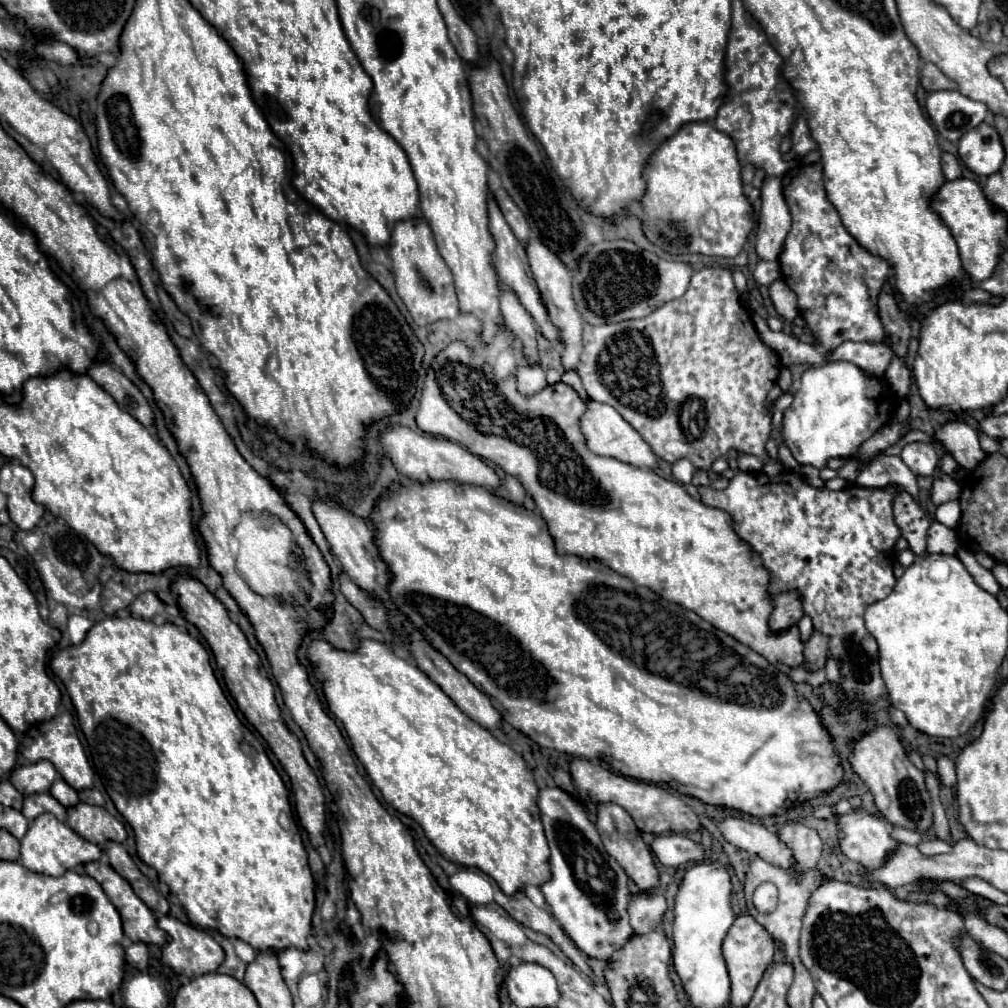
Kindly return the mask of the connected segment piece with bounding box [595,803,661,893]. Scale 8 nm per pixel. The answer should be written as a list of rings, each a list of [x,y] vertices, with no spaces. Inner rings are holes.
[[[607,803],[607,805],[597,805],[597,831],[603,839],[605,851],[625,869],[625,873],[629,875],[629,879],[639,887],[639,891],[649,893],[655,891],[655,887],[659,885],[659,869],[655,865],[653,859],[653,851],[649,849],[649,845],[643,841],[641,831],[635,827],[633,819],[629,817],[629,813],[615,805],[615,803]]]

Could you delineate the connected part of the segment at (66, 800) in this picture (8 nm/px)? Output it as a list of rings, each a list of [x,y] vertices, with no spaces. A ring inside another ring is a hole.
[[[61,777],[53,783],[53,787],[51,787],[51,791],[49,791],[49,793],[51,793],[51,795],[55,795],[55,799],[59,799],[59,803],[63,803],[65,807],[71,807],[71,805],[79,803],[77,791],[75,791],[71,785],[67,785]]]

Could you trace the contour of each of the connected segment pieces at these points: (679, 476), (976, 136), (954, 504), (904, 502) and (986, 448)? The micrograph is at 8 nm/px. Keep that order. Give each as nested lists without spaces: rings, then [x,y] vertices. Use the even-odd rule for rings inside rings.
[[[679,459],[679,461],[673,463],[673,477],[677,481],[681,481],[681,483],[691,483],[693,471],[695,469],[693,469],[693,465],[691,465],[689,459]]]
[[[989,121],[973,127],[959,139],[959,157],[977,175],[989,177],[999,173],[999,167],[1005,161],[1005,149],[999,131]]]
[[[947,501],[943,505],[937,507],[937,513],[935,513],[935,519],[939,523],[943,523],[945,527],[949,529],[955,529],[957,523],[961,521],[961,507],[959,507],[959,501]]]
[[[899,487],[899,495],[895,495],[893,515],[895,515],[895,525],[899,527],[901,535],[907,539],[913,553],[925,555],[925,537],[931,519],[919,507],[917,499],[911,493],[907,493],[903,487]]]
[[[981,429],[978,433],[981,448],[986,454],[996,453],[999,451],[999,445],[996,440],[989,438]]]

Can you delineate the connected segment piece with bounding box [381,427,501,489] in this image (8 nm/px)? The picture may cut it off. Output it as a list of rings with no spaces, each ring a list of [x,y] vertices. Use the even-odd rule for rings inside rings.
[[[395,427],[381,435],[381,445],[385,447],[387,455],[395,463],[401,477],[405,477],[405,479],[419,479],[419,483],[427,483],[431,479],[435,479],[435,481],[455,479],[457,483],[469,483],[469,485],[487,487],[487,489],[501,487],[501,479],[495,473],[495,469],[491,469],[487,463],[483,463],[483,459],[479,459],[477,455],[473,455],[471,451],[467,451],[465,447],[461,447],[449,439],[425,437],[407,427]]]

